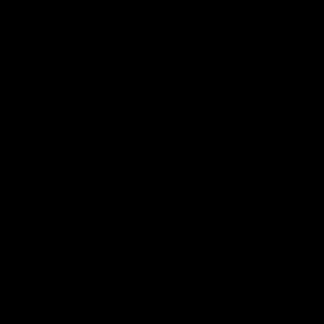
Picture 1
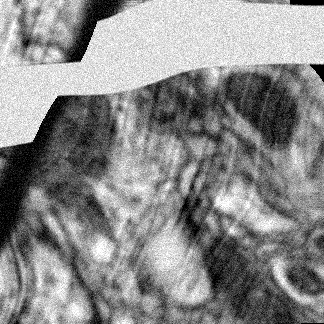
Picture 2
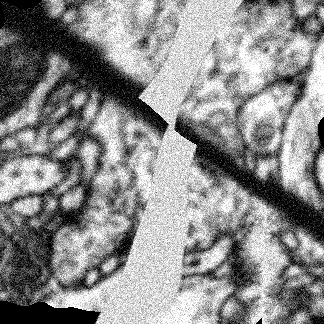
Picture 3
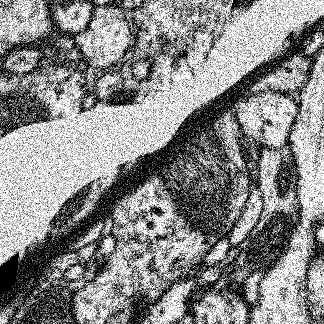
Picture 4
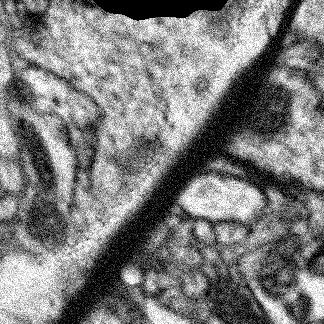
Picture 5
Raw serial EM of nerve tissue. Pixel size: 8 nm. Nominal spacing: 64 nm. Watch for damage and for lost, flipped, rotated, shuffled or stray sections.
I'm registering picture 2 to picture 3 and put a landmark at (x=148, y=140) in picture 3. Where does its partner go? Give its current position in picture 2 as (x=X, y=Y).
(x=135, y=178)

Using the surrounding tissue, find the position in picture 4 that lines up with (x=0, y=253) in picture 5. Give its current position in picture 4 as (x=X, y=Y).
(x=302, y=277)

